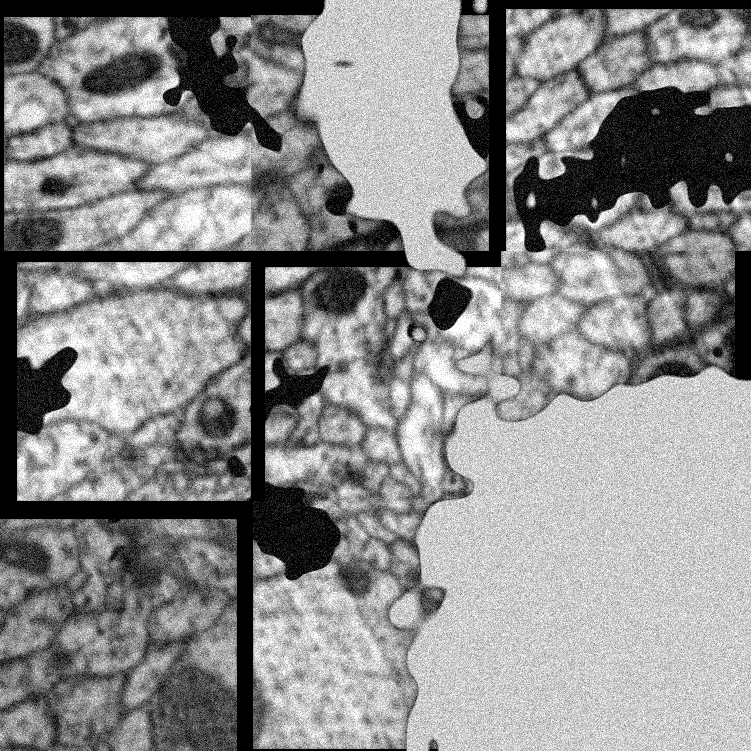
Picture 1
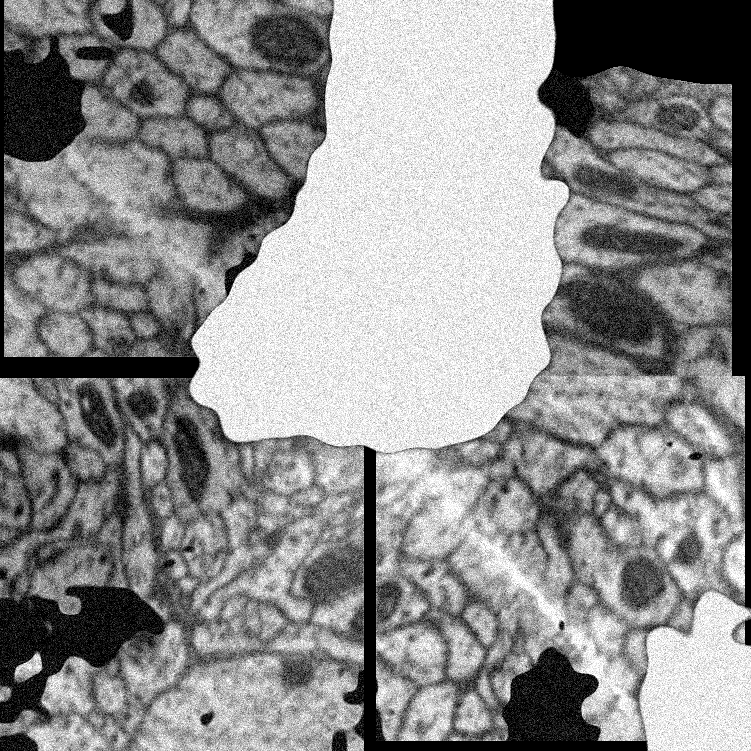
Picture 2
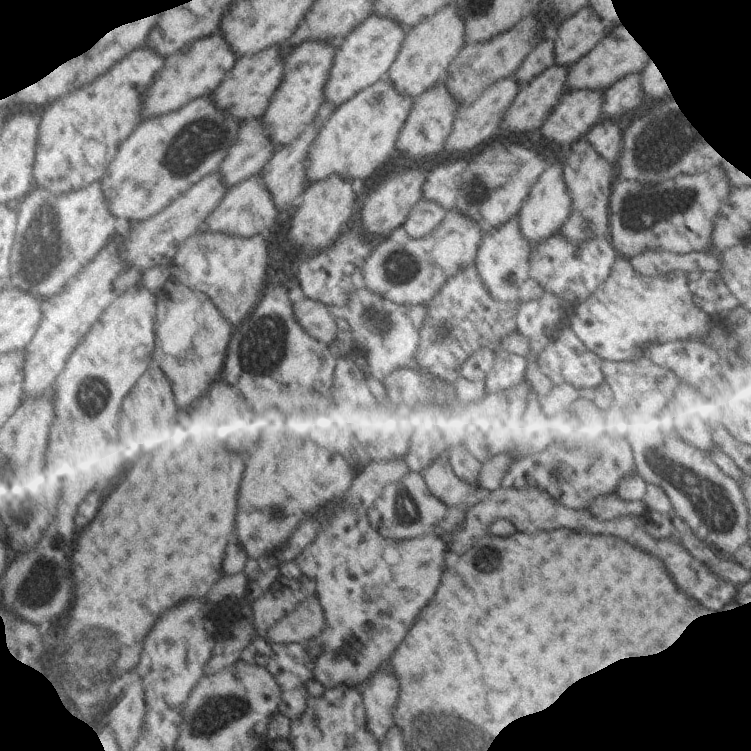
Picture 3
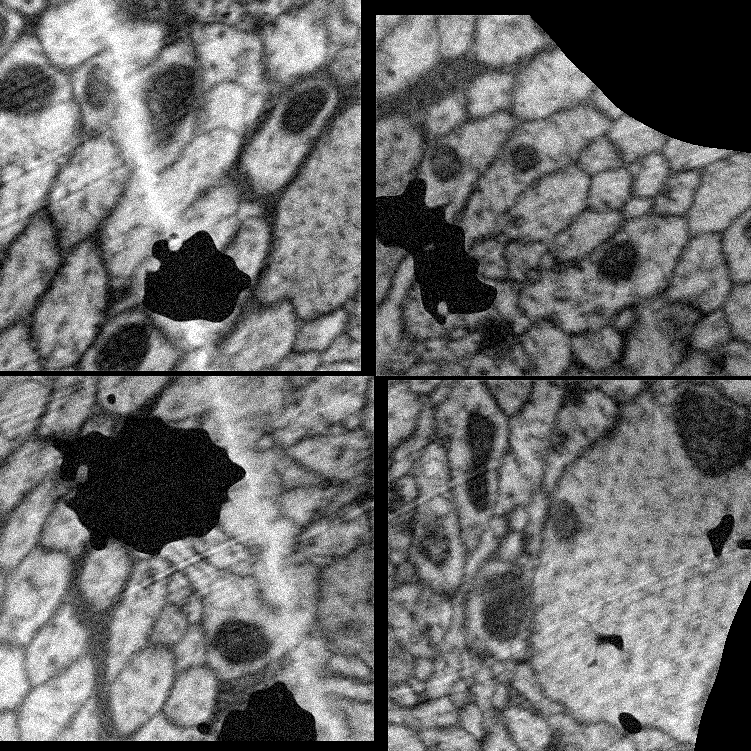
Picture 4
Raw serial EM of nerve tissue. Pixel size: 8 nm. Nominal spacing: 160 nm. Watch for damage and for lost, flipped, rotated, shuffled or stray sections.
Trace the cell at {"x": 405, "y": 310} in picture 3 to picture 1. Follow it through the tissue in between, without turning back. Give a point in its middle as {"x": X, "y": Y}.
{"x": 450, "y": 369}

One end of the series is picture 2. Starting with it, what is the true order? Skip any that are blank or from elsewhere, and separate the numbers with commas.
2, 4, 1, 3

